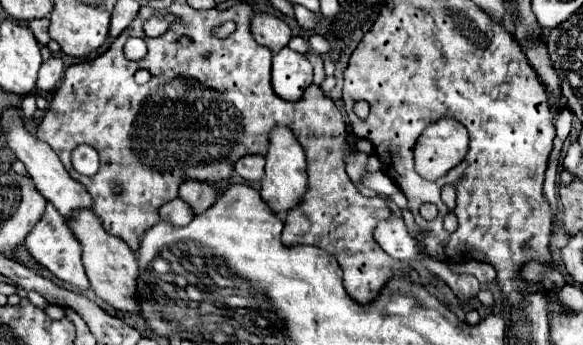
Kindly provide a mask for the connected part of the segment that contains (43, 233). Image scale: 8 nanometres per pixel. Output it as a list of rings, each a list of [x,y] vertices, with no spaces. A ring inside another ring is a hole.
[[[46,203],[46,209],[42,213],[42,219],[34,225],[34,229],[30,231],[30,235],[26,237],[26,247],[30,251],[30,255],[40,263],[44,265],[50,273],[54,273],[58,279],[78,287],[78,289],[90,289],[90,283],[88,283],[88,277],[84,273],[84,267],[82,267],[82,247],[78,243],[78,239],[74,237],[74,233],[68,229],[68,221],[66,217],[62,217],[54,205]]]

